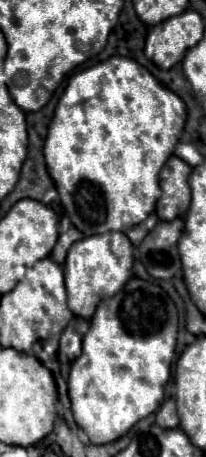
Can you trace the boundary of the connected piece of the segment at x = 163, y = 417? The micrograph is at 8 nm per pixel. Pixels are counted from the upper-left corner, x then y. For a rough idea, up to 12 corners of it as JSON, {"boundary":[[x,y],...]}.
{"boundary":[[166,399],[156,411],[156,425],[178,427],[174,399]]}

